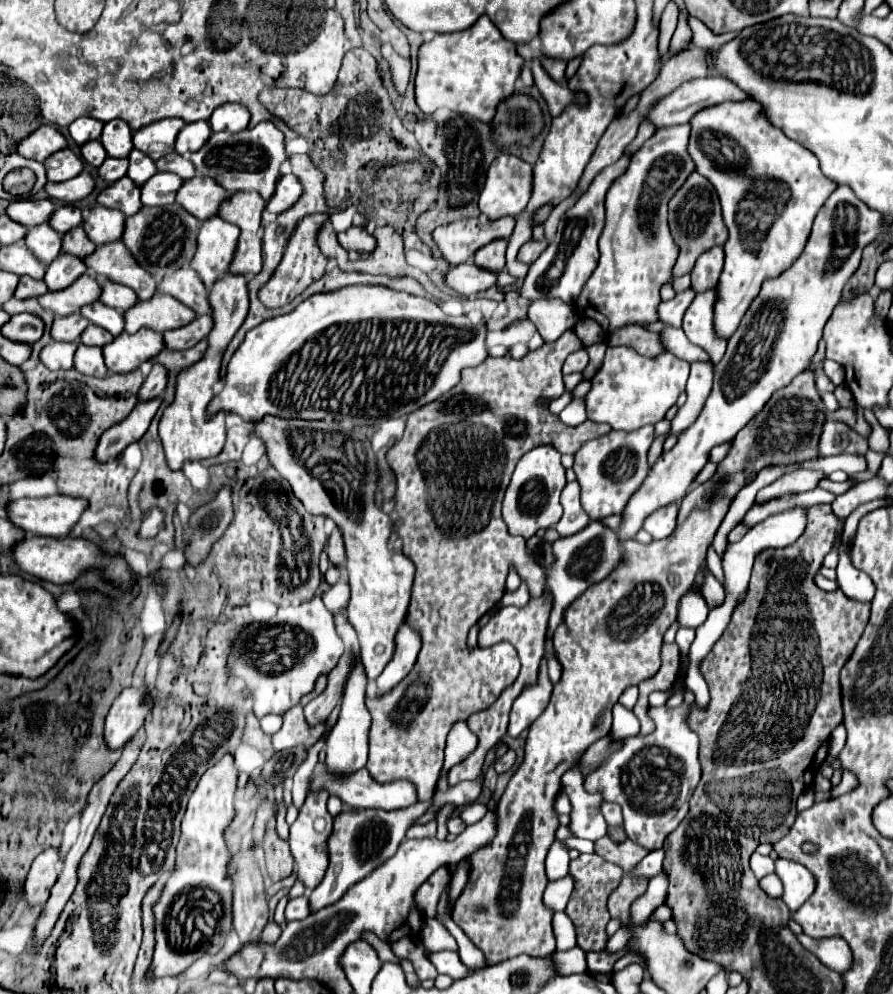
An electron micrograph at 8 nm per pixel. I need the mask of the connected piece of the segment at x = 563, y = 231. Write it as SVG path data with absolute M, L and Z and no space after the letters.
M623 155L617 163L603 169L591 187L579 197L575 207L571 207L563 221L559 223L555 239L549 243L549 247L541 253L541 257L529 267L529 273L523 281L521 295L529 301L535 301L539 297L559 297L565 303L573 303L575 297L579 297L583 281L593 273L597 261L599 261L599 247L597 241L605 227L605 193L611 187L611 183L627 169L629 157Z

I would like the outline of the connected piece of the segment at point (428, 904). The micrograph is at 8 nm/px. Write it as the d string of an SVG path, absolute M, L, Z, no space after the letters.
M443 865L415 891L415 903L425 917L437 917L437 905L449 881L451 881L451 873L447 865Z

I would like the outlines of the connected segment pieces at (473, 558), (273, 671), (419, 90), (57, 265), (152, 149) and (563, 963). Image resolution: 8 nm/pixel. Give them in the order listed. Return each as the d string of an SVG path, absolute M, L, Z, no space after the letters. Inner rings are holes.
M567 329L557 341L543 343L539 349L529 351L523 359L487 357L481 365L463 369L461 381L451 391L407 415L403 437L387 451L387 463L397 479L393 509L399 521L397 535L403 541L403 555L409 557L417 567L415 595L409 605L407 621L421 635L423 645L415 669L393 689L393 693L383 697L373 695L373 691L367 693L367 707L373 715L367 771L379 783L399 779L411 781L417 789L419 801L427 801L435 793L435 785L443 767L445 737L451 725L457 719L467 719L471 713L481 711L481 699L495 701L495 695L509 687L519 675L519 657L511 645L495 645L489 649L477 647L475 651L469 651L469 629L501 601L509 567L515 567L515 571L527 583L531 597L541 597L543 593L541 565L529 561L529 555L525 553L525 539L511 537L501 517L501 499L517 461L533 447L547 443L559 453L577 453L583 443L603 437L611 431L609 425L591 421L569 427L561 423L559 417L551 415L547 407L537 405L539 397L557 399L565 392L561 365L569 353L579 349L585 349L583 341L573 329Z
M313 597L307 603L301 603L297 607L281 607L277 611L275 623L285 623L283 625L283 667L257 667L247 655L237 657L235 663L229 667L229 671L245 681L245 689L253 701L253 713L257 719L269 713L285 713L293 705L299 703L299 699L309 693L315 685L315 679L321 673L329 673L341 655L345 653L343 641L335 631L333 615L327 611L323 605L321 597ZM293 643L293 645L291 645ZM299 645L299 647L297 647Z
M481 15L465 31L437 33L431 41L421 43L417 63L415 101L423 113L447 107L487 123L491 121L491 113L495 113L495 105L507 93L513 93L523 59L517 55L515 43L507 41L487 15Z
M61 253L59 257L55 257L55 261L47 267L45 273L45 283L49 287L49 291L59 291L69 287L79 275L85 273L85 263L79 257L71 257L67 253Z
M179 119L155 121L133 133L133 145L135 145L135 149L143 151L153 161L157 161L159 157L165 157L173 151L175 137L183 125L185 125L185 121L179 121Z
M573 947L565 953L557 953L555 957L557 957L557 965L563 975L587 971L587 951L579 949L579 947Z

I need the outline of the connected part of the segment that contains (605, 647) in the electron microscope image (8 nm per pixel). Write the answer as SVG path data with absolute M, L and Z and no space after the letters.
M807 369L799 373L787 387L779 389L771 397L771 401L767 401L763 413L759 413L755 421L749 421L747 427L739 431L739 437L735 437L729 455L719 463L717 473L683 497L675 531L665 539L651 541L649 545L641 545L635 539L623 541L623 561L609 573L609 577L591 585L567 609L563 625L559 625L553 635L555 657L563 667L561 679L553 687L553 695L547 709L531 723L523 765L511 777L497 805L499 829L495 841L471 855L471 883L467 883L467 889L461 893L459 901L453 907L453 921L483 951L487 965L495 965L521 953L543 957L555 951L555 935L551 927L553 911L543 903L543 893L549 883L545 875L545 857L555 841L555 829L559 825L557 813L553 811L555 795L561 789L559 779L567 769L575 767L579 755L583 753L583 749L587 749L587 745L591 745L609 731L609 705L613 699L613 691L625 691L627 687L637 685L639 681L657 673L661 665L659 653L663 633L675 623L677 603L683 593L693 585L697 571L705 563L705 551L711 545L715 531L719 529L733 497L739 493L741 487L755 479L755 473L759 473L759 469L767 465L787 465L813 459L817 455L817 441L825 421L823 413L825 407L815 389L815 377Z

